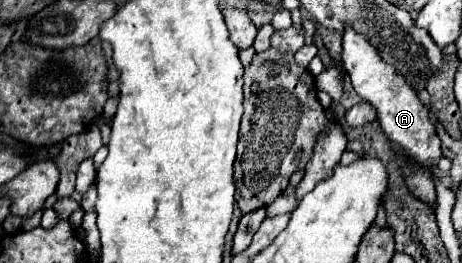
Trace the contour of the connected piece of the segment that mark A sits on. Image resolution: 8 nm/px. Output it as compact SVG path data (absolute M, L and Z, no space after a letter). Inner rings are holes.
M350 26L344 32L342 62L358 96L376 108L384 136L416 164L434 164L442 156L442 148L436 126L430 122L428 108L418 100L416 92L406 84L406 80L392 66L382 62L378 52L364 40L364 36L356 34Z

